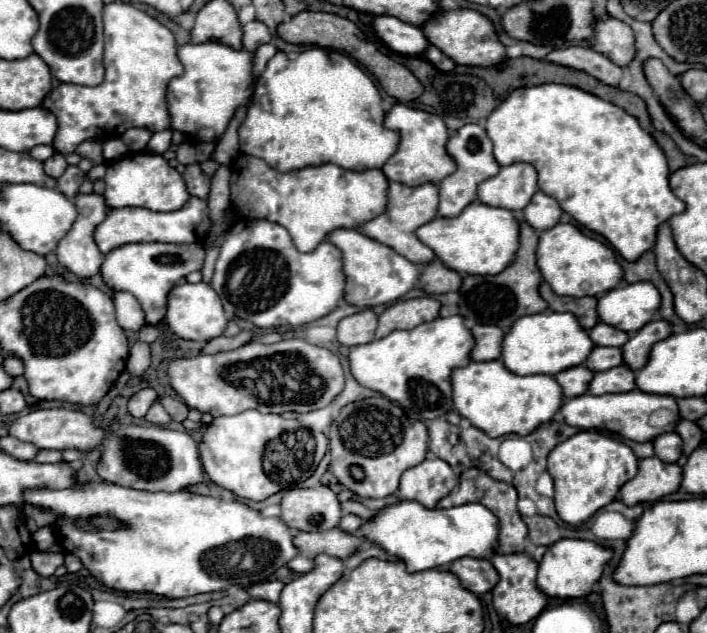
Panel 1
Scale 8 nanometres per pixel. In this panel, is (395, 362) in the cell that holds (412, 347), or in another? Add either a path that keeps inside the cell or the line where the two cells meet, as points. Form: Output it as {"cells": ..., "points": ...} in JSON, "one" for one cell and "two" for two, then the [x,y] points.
{"cells":"one","points":[[392,357]]}

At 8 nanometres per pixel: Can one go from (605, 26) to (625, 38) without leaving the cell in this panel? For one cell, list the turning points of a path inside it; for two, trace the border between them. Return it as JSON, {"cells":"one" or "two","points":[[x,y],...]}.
{"cells":"one","points":[[616,29]]}

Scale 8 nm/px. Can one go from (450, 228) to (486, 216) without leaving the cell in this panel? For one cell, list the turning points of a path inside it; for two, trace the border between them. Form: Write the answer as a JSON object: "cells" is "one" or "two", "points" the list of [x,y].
{"cells":"one","points":[[466,217]]}

